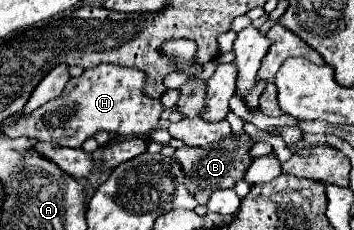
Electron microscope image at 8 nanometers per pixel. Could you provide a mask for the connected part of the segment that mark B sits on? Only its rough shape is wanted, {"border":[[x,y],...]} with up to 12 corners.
{"border":[[248,134],[182,146],[186,188],[198,204],[234,188],[252,164]]}

